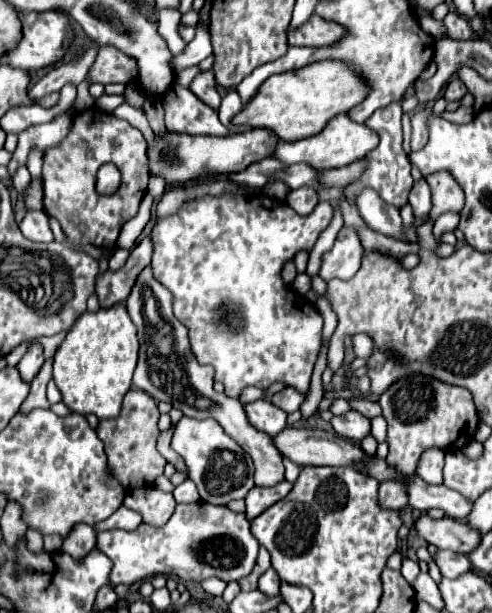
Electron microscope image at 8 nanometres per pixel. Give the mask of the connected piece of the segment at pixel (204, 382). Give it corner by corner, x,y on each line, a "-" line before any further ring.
147,265
139,273
131,289
131,295
125,301
131,321
139,329
139,343
141,343
133,385
149,393
157,401
171,403
187,417
195,419
213,417
225,429
225,433
231,435
243,447
243,451
247,451
253,457
255,485
269,487
279,483
283,479
283,463
279,451
273,445
273,437
267,437
267,433
255,429
247,421
241,401
235,401
213,389
213,369
209,365
201,365
195,361
195,355
191,353
187,339
187,327
183,327
181,321
177,321
177,317
173,315
171,301
173,301
171,293
163,285
159,285
159,281
153,277
151,265

